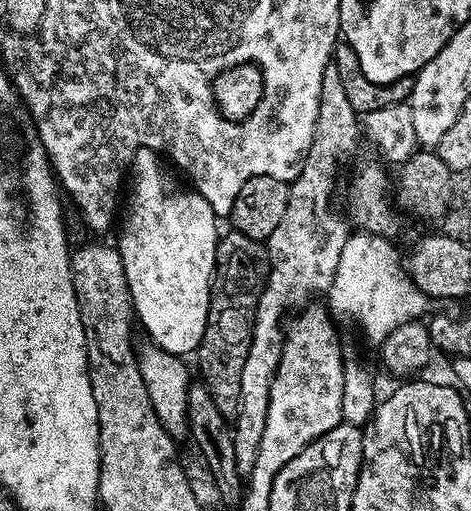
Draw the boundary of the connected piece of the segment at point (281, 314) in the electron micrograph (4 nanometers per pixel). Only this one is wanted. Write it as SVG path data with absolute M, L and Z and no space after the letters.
M331 63L325 67L321 79L320 107L317 109L312 145L299 162L298 175L289 183L288 206L284 209L280 225L272 229L268 240L270 272L256 305L252 345L248 348L248 357L240 376L240 409L232 421L236 469L244 477L250 476L252 465L256 465L264 425L268 425L268 397L280 365L286 310L293 303L301 304L305 295L318 297L321 291L322 294L329 292L336 277L336 265L340 265L344 241L352 233L351 228L346 228L347 220L344 217L342 220L341 215L330 207L340 165L355 151L358 139L358 113L349 104L338 67Z

